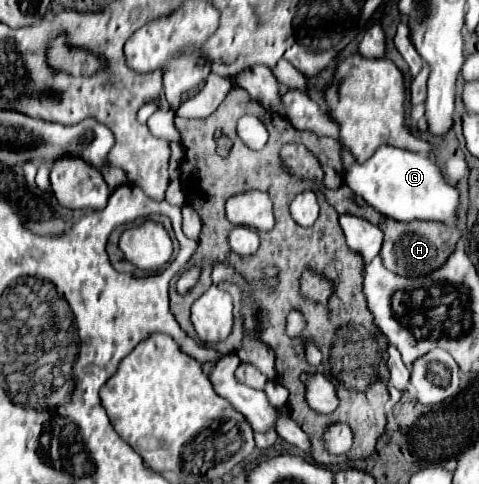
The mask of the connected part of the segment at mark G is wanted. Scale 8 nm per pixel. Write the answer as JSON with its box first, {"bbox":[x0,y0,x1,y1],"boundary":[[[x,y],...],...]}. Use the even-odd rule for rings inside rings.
{"bbox":[344,145,458,221],"boundary":[[[390,145],[378,147],[376,153],[364,163],[354,161],[346,171],[344,183],[376,211],[396,221],[448,221],[456,217],[458,211],[458,191],[446,183],[434,161],[426,155]]]}

